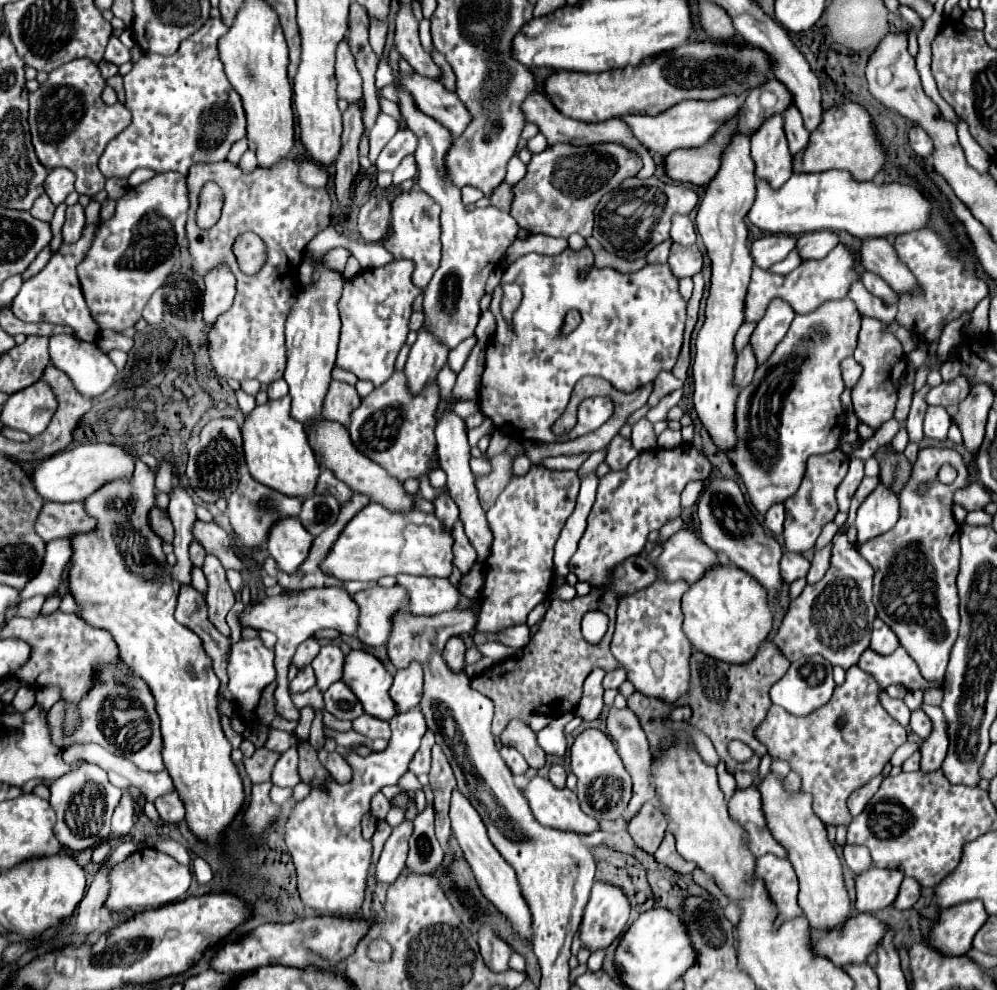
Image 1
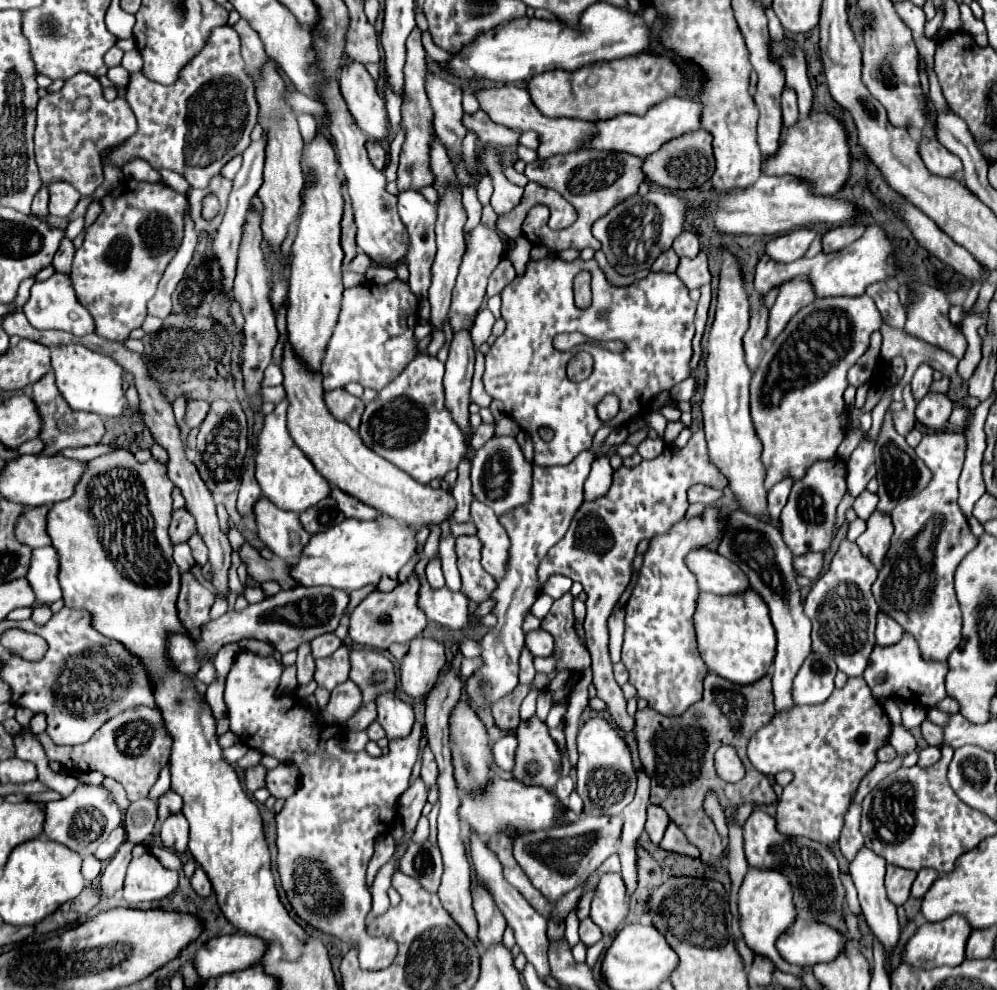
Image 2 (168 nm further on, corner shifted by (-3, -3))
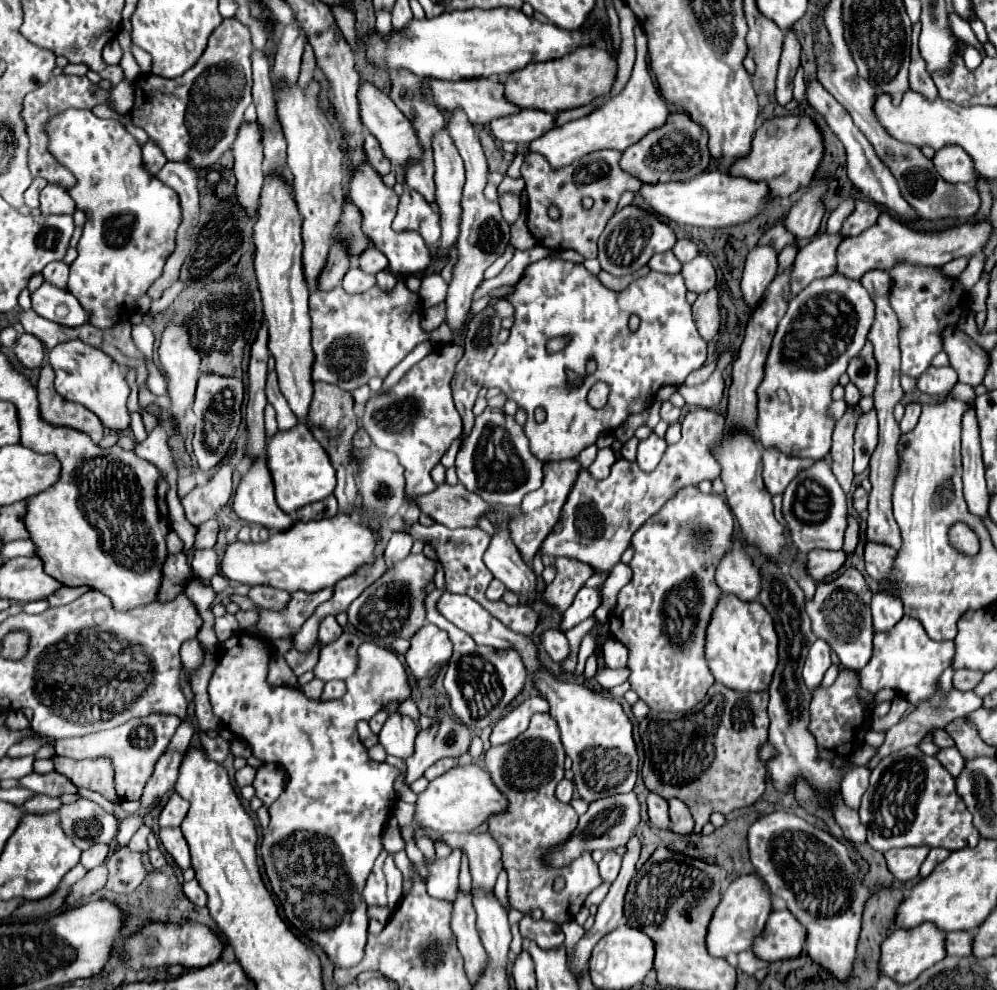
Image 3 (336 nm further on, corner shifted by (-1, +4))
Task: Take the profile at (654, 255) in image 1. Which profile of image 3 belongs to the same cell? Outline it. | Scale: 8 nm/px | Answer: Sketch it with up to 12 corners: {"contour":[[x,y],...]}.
{"contour":[[672,251],[658,253],[648,267],[660,273],[678,273],[680,261]]}

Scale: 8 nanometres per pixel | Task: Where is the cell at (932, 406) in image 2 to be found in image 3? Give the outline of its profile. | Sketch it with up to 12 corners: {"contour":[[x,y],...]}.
{"contour":[[928,367],[918,389],[944,397],[958,383],[952,367]]}

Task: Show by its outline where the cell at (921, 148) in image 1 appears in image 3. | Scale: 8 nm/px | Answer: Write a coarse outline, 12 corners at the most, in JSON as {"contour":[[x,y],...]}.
{"contour":[[942,147],[932,157],[950,183],[976,179],[974,161],[962,147]]}

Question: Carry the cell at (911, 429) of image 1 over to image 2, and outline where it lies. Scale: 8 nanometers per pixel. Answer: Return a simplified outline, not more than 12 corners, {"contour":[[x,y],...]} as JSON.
{"contour":[[920,364],[912,376],[916,400],[930,392],[932,368]]}

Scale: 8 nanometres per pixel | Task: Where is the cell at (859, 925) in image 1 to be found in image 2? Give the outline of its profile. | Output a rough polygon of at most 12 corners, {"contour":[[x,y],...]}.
{"contour":[[798,916],[778,954],[810,968],[844,950],[844,936]]}

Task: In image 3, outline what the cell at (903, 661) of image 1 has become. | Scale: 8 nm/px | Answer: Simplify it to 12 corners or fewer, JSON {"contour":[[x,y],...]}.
{"contour":[[904,615],[874,635],[860,669],[872,695],[888,687],[912,705],[936,695],[954,641],[928,639]]}

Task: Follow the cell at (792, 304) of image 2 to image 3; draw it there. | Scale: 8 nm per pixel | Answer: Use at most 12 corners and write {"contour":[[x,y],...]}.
{"contour":[[824,233],[798,251],[790,297],[836,271],[842,237]]}

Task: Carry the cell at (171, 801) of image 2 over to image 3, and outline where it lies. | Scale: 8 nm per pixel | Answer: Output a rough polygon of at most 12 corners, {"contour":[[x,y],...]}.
{"contour":[[172,793],[162,807],[160,827],[178,827],[188,803]]}

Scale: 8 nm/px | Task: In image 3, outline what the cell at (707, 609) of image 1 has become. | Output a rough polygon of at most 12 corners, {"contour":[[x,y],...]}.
{"contour":[[722,595],[706,629],[714,679],[764,691],[778,663],[768,611]]}

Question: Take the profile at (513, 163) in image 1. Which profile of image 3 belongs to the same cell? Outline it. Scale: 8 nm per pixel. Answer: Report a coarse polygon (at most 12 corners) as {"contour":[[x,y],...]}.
{"contour":[[504,175],[498,195],[520,193],[524,189],[522,177]]}

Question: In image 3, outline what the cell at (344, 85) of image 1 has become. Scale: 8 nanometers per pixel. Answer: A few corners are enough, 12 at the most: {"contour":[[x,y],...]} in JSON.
{"contour":[[370,81],[360,83],[362,125],[392,165],[422,155],[410,119]]}

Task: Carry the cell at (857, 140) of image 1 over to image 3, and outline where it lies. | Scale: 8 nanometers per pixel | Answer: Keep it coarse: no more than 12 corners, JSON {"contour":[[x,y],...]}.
{"contour":[[808,115],[766,119],[730,175],[770,197],[808,187],[824,139]]}

